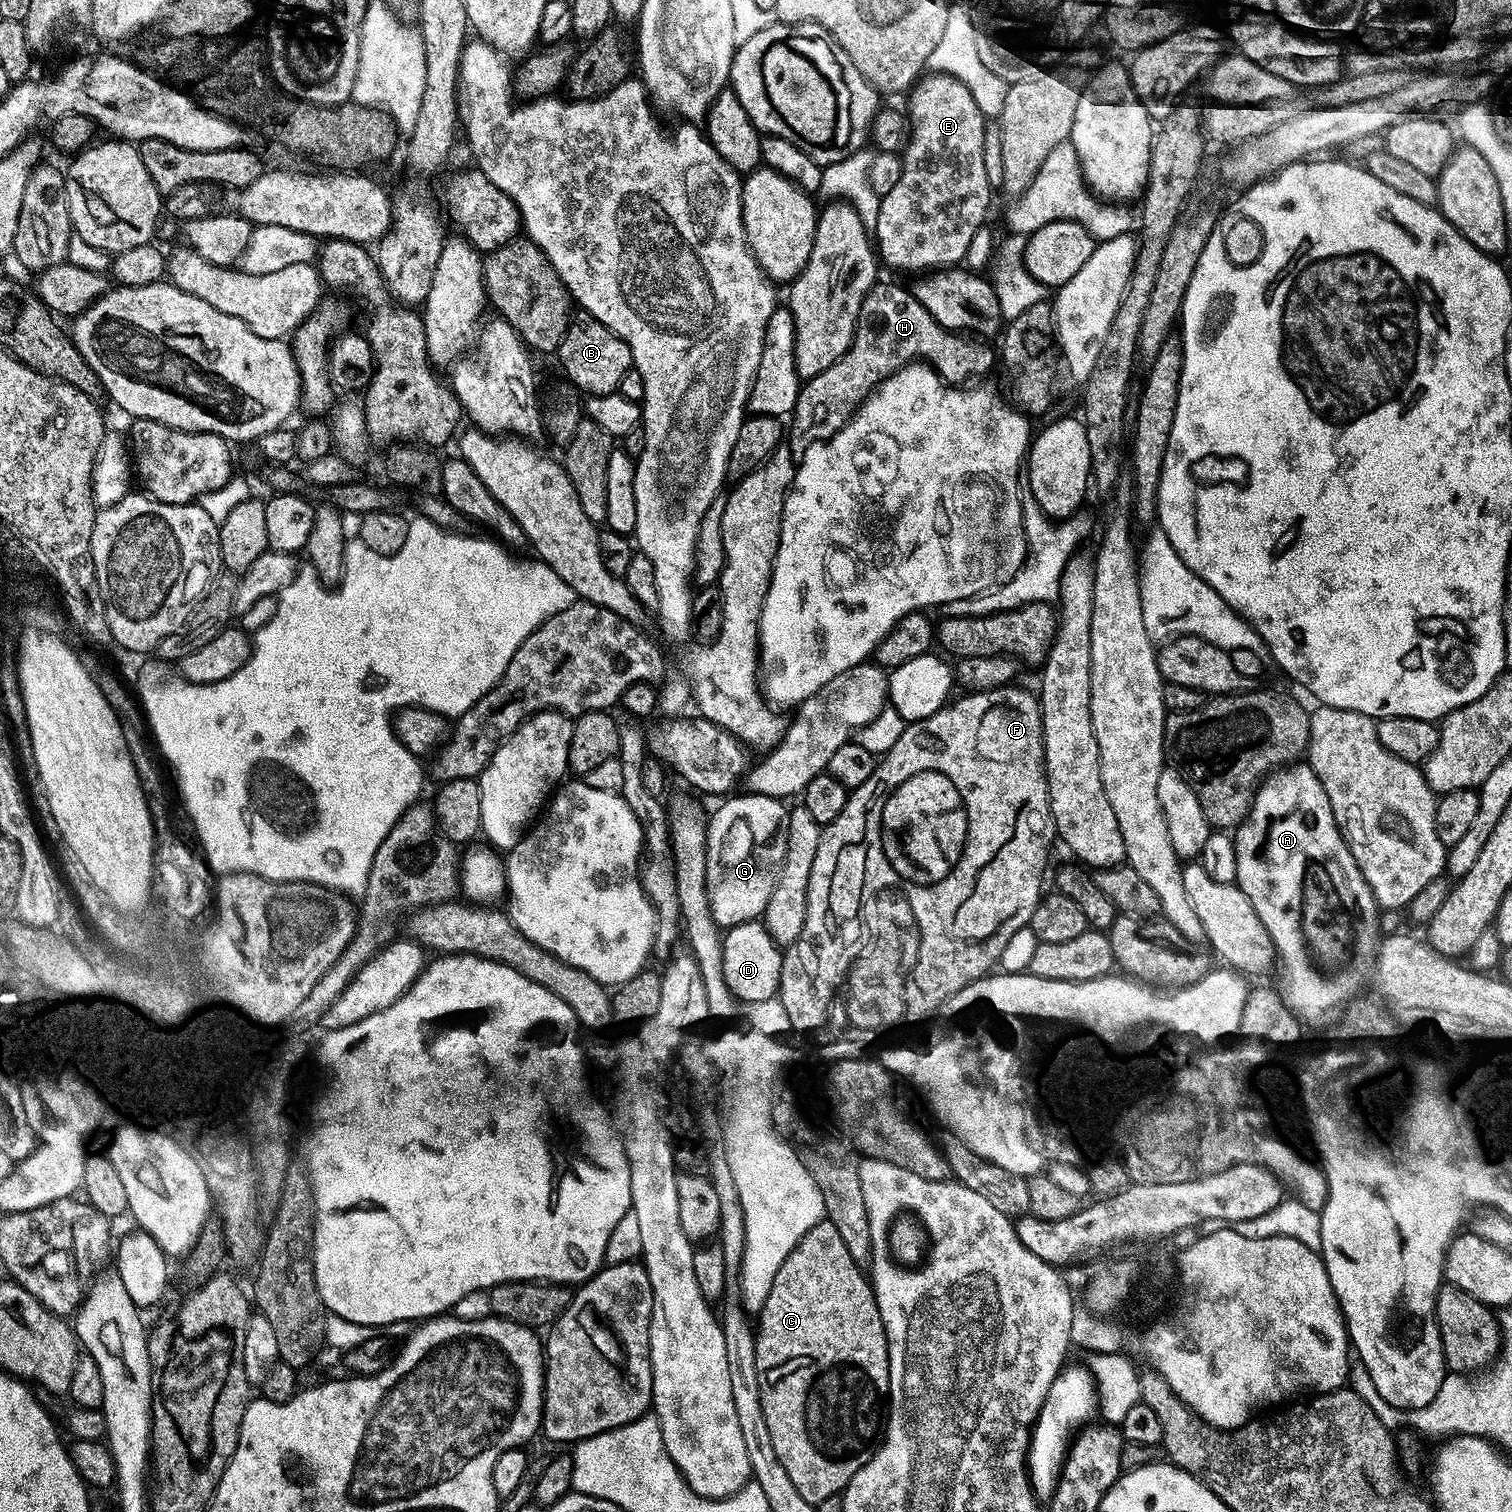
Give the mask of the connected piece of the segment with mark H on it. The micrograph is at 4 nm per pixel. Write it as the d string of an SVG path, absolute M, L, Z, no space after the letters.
M877 282L862 302L850 350L846 350L846 354L842 354L830 370L822 370L822 374L803 381L796 408L790 417L790 447L793 453L803 453L809 444L822 442L840 431L876 385L915 360L931 364L947 384L957 386L967 385L975 381L972 380L975 376L992 372L994 365L988 361L988 355L993 349L984 344L987 343L973 342L963 335L948 332L934 322L934 318L930 318L930 310L926 310L926 306L922 306L907 287Z

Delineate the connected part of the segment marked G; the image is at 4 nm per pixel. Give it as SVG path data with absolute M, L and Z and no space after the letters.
M743 794L727 797L716 808L716 813L707 817L707 836L705 838L705 886L709 896L709 910L713 920L721 930L738 926L742 922L760 920L766 910L766 902L774 894L774 886L782 874L782 866L786 858L786 842L788 841L788 814L784 808L785 801L774 796L758 796Z

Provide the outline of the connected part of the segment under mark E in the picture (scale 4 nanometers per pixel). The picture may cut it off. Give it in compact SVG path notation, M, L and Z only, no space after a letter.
M935 72L921 75L914 87L907 93L908 108L906 107L906 120L910 125L910 135L902 148L903 168L901 178L894 188L885 196L880 197L880 209L878 210L877 226L874 231L874 240L878 245L878 256L892 268L900 272L916 272L912 274L927 274L938 268L950 268L967 261L970 242L979 228L985 227L984 219L988 216L988 207L992 204L994 189L986 178L986 162L982 162L982 146L984 145L984 130L986 127L985 114L975 104L974 96L959 78L948 76L944 72Z

